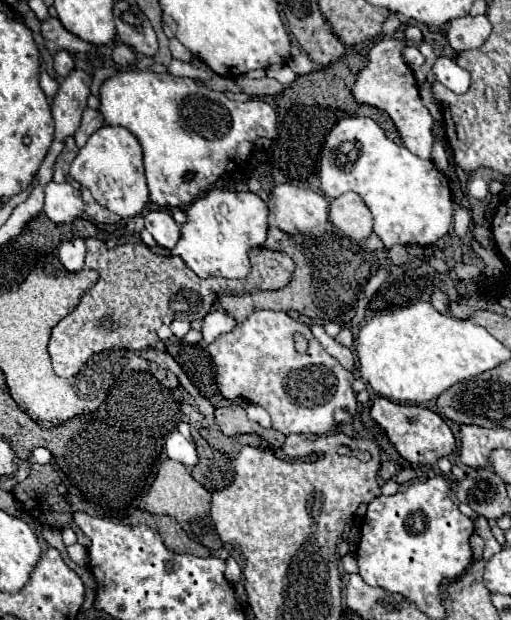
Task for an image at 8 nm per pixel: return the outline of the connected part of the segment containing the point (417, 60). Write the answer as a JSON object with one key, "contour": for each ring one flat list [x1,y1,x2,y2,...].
{"contour":[[407,46,407,48,403,50,403,60,405,60,407,66,421,66,421,64,425,62,425,58,423,58,423,54,419,52,417,46]]}

